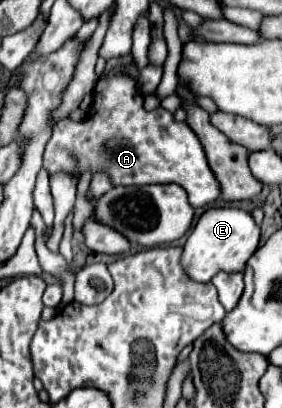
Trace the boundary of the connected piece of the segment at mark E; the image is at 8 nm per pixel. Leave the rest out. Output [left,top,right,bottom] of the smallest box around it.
[182,207,260,281]

